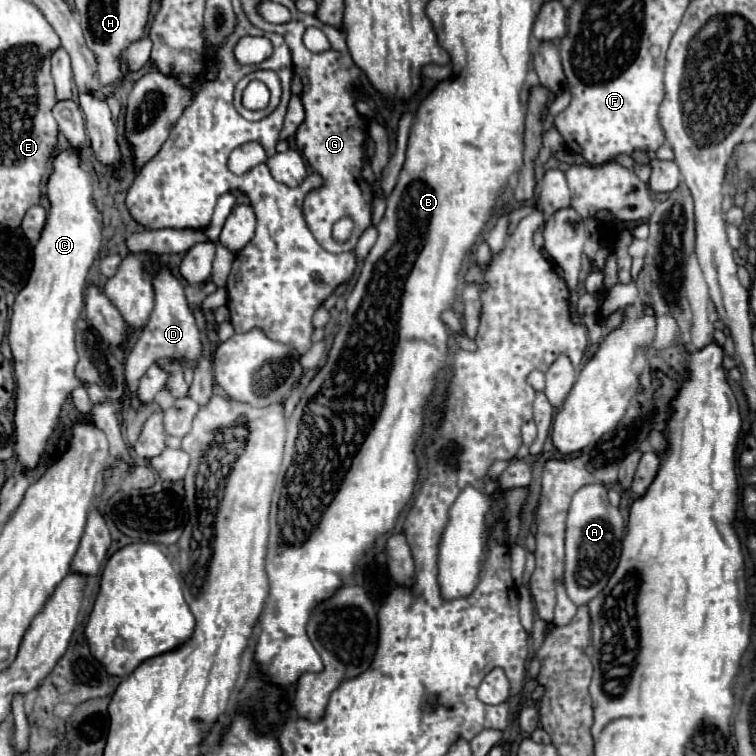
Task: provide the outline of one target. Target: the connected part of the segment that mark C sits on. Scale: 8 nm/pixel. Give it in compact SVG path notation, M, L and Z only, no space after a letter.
M61 152L57 154L53 168L53 176L47 182L47 196L51 202L47 224L35 246L29 282L13 302L7 334L17 380L15 456L23 472L37 468L51 434L59 424L59 412L65 398L83 384L75 376L75 324L83 310L87 272L99 252L103 228L101 214L93 200L93 170L87 164L87 152Z

